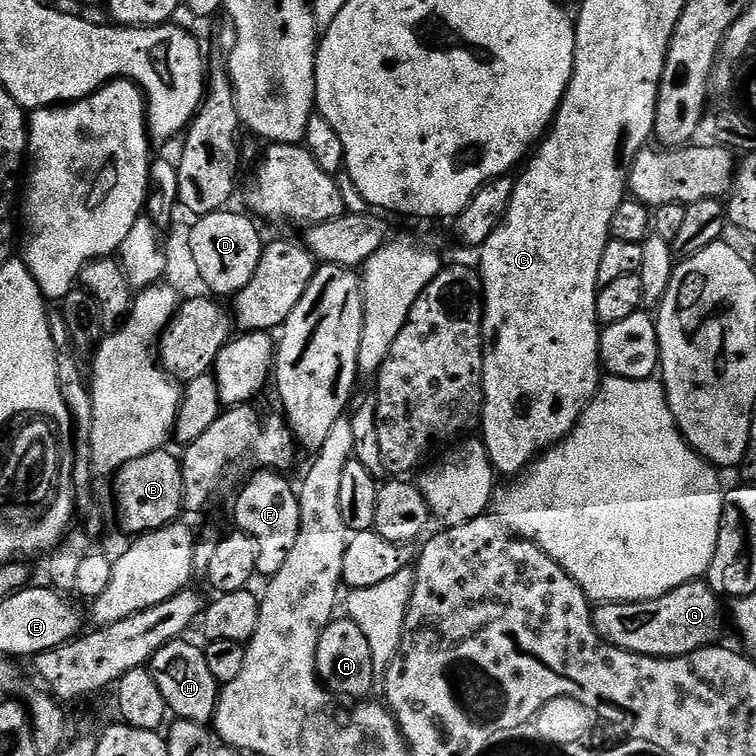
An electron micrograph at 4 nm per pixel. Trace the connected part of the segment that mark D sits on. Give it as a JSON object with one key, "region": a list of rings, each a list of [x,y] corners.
{"region":[[[225,210],[209,216],[201,216],[192,224],[190,230],[191,251],[195,257],[201,280],[206,282],[210,293],[216,298],[235,298],[258,270],[266,243],[256,229],[257,221],[251,215],[243,216],[240,212]]]}

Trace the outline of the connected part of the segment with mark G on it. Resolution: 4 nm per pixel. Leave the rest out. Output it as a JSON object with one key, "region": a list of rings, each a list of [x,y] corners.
{"region":[[[703,579],[692,580],[653,600],[636,604],[596,604],[592,621],[596,633],[608,644],[639,656],[688,656],[703,648],[713,647],[724,632],[721,597]]]}

